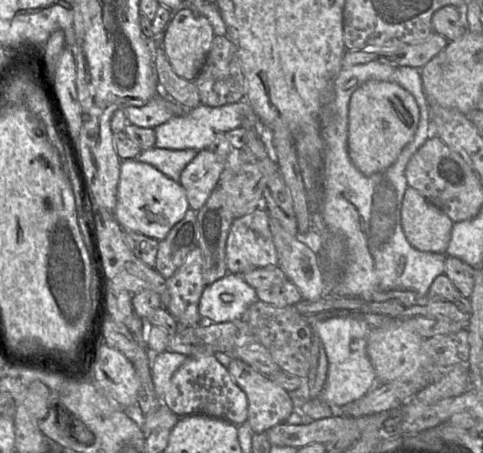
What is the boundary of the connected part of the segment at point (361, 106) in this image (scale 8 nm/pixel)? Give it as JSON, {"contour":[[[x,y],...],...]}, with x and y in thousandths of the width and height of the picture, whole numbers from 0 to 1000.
{"contour":[[[766,177],[745,188],[723,225],[718,322],[729,362],[758,389],[801,373],[857,305],[867,263],[857,214],[822,181]]]}

